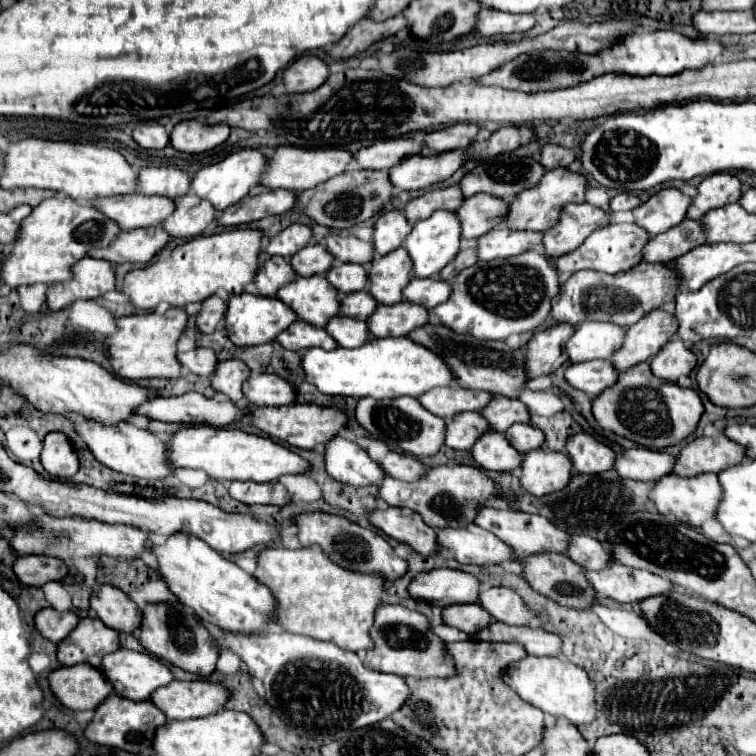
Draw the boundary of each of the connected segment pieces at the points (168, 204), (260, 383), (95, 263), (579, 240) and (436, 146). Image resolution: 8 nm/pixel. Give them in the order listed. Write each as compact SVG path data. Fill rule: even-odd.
M116 195L116 197L104 197L92 201L92 205L100 211L104 211L106 217L112 217L122 229L140 229L140 227L154 227L166 221L176 205L168 197L160 195Z
M272 373L252 375L244 383L244 395L256 407L284 407L296 401L294 385Z
M84 257L74 267L74 279L48 289L48 307L60 311L80 299L96 299L116 289L114 267L108 261Z
M570 203L564 207L560 223L544 231L548 259L558 259L584 243L584 239L610 223L610 215L590 203Z
M454 123L444 129L432 131L426 135L426 147L438 153L452 149L466 149L478 135L480 127L472 123Z

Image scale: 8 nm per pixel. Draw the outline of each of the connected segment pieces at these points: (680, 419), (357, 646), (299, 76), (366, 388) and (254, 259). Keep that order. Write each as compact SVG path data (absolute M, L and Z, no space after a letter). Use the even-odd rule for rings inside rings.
M640 363L620 373L616 385L608 387L594 399L592 411L604 429L614 431L616 435L626 437L642 447L664 449L684 441L690 433L696 431L704 413L704 405L694 389L684 389L670 381L666 383L652 375L648 363Z
M266 547L258 553L254 577L276 597L276 625L288 633L330 641L344 651L366 651L372 647L368 629L374 621L376 605L382 599L380 575L362 575L340 569L316 547L282 549Z
M300 57L296 59L282 75L288 95L308 93L318 89L328 79L328 65L318 57Z
M408 337L374 339L356 349L344 347L338 347L334 351L306 349L302 351L302 369L322 393L350 395L356 399L360 397L396 399L402 395L420 397L434 387L448 387L454 383L454 373L446 365L446 361Z
M232 229L214 235L202 235L178 245L168 259L156 261L146 269L134 269L124 277L122 291L130 295L138 309L154 309L166 301L172 307L184 307L192 301L204 301L214 293L240 295L244 285L252 283L260 269L262 231L260 229Z

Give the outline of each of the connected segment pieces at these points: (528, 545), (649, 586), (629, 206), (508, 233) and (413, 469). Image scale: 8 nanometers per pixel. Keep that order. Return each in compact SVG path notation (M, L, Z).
M484 507L484 509L480 509L480 513L476 517L476 525L494 533L502 541L508 541L508 545L512 545L522 555L536 555L536 553L546 553L546 551L548 553L566 553L568 543L570 543L568 541L570 535L566 531L560 531L546 517L530 515L530 513L522 513L522 511L514 511L514 509Z
M612 563L610 569L604 571L588 571L586 577L602 597L614 599L618 603L628 603L632 607L638 607L642 599L664 595L674 589L670 581L664 581L654 573L620 563Z
M620 193L620 195L616 195L616 197L610 201L610 207L612 207L612 211L632 211L632 209L636 209L640 203L642 203L640 197L630 195L630 193Z
M506 227L486 233L478 241L478 253L482 261L492 261L496 257L514 257L528 251L532 245L542 243L542 233L536 231L512 231Z
M390 451L382 461L380 465L384 465L384 471L400 481L416 481L420 477L424 477L426 473L426 465L412 457L412 455L404 455L404 453L396 453L396 451Z

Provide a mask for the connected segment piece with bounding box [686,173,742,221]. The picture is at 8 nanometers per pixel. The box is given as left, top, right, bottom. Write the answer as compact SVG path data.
M716 173L712 177L706 177L698 185L698 195L694 197L690 209L688 209L688 219L702 219L710 209L724 207L728 203L736 203L742 197L742 185L738 177L730 173Z

